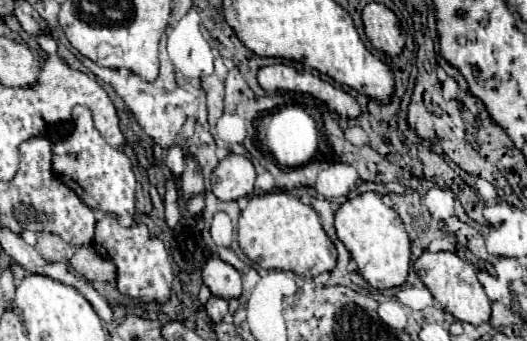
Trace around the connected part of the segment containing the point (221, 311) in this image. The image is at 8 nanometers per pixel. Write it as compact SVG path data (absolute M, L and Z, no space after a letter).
M209 297L205 309L207 309L207 315L211 317L211 321L219 323L219 321L223 321L223 317L227 313L227 301L223 297Z

